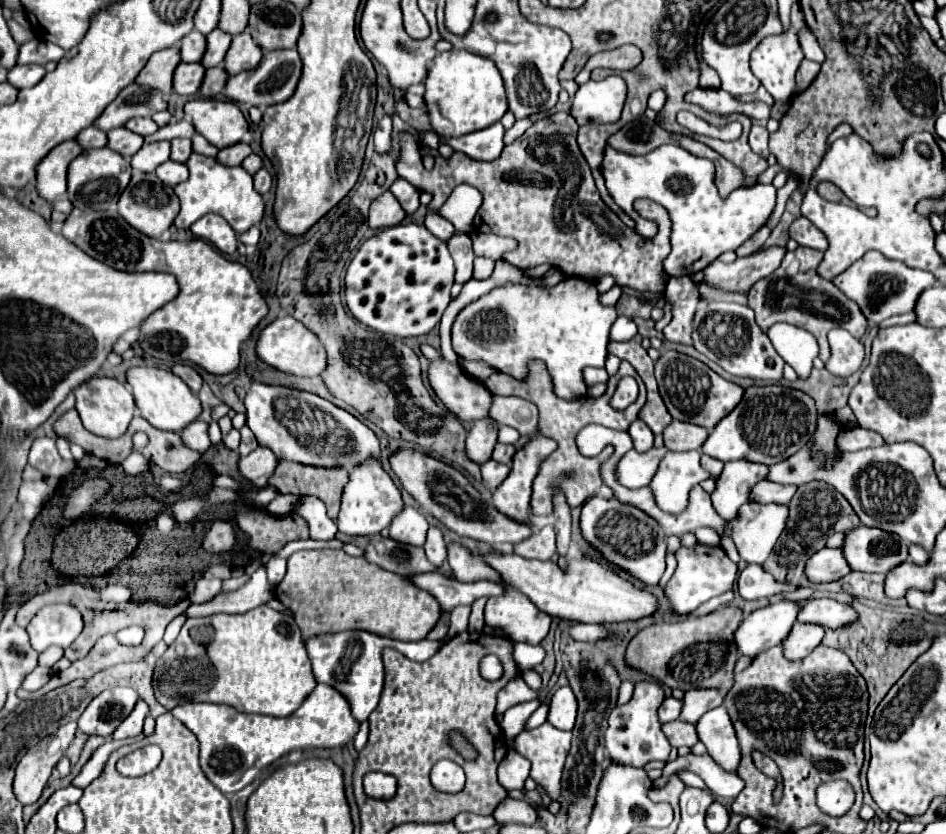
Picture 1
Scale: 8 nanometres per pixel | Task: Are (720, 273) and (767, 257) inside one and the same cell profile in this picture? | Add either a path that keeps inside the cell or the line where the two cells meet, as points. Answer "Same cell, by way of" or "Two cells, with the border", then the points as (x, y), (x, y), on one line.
Same cell, by way of (744, 264)

